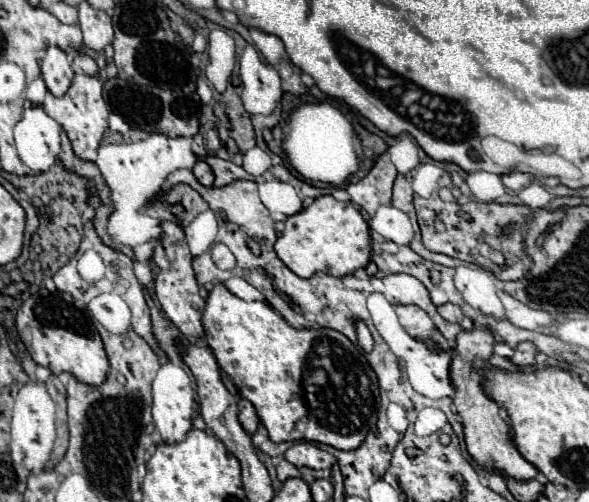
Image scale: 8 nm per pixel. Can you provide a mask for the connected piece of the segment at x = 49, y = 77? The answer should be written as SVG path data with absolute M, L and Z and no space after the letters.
M49 46L45 58L41 60L43 80L53 96L63 96L73 80L73 70L69 66L69 56L57 46Z

